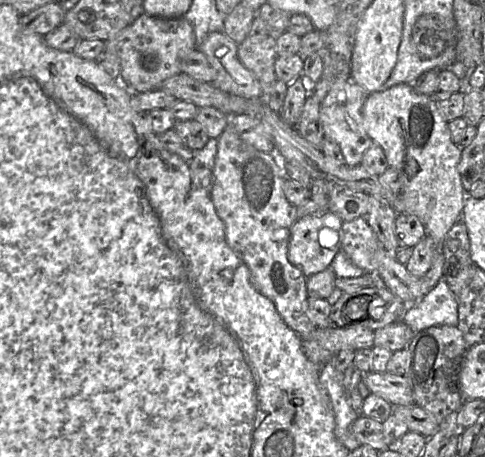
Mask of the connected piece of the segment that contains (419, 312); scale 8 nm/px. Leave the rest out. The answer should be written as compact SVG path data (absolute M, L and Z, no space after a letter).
M444 279L408 309L402 321L415 333L438 325L458 325L458 299Z

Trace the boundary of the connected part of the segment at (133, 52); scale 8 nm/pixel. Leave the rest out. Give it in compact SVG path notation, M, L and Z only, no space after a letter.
M143 13L125 29L120 31L114 39L107 41L105 49L115 53L120 58L120 76L129 88L133 89L134 93L141 93L156 90L164 80L181 73L180 62L195 49L195 41L193 26L184 17L163 19L151 17Z

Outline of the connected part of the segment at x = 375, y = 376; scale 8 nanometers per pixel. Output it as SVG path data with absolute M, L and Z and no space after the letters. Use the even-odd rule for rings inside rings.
M371 371L363 375L363 381L371 393L385 398L392 406L414 404L412 389L404 376Z

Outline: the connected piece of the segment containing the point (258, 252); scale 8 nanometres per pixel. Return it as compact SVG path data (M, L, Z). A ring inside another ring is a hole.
M228 124L228 126L225 128L221 136L218 138L218 152L216 155L215 166L212 169L213 184L210 190L210 196L218 216L224 222L226 241L228 245L237 253L237 255L248 266L251 274L251 280L255 285L255 287L257 288L257 290L259 290L263 295L265 295L268 299L272 301L283 321L287 324L287 326L290 329L292 329L298 335L301 341L313 340L314 331L317 327L315 327L312 324L312 322L307 316L307 305L309 303L308 302L309 297L307 294L307 287L306 287L307 277L303 274L303 272L299 268L292 265L287 259L291 227L298 218L296 216L296 207L286 199L283 191L283 183L286 179L285 163L286 163L285 158L278 152L277 149L274 149L270 153L257 150L253 146L244 142L237 133L237 131L235 130L235 128L230 124Z

